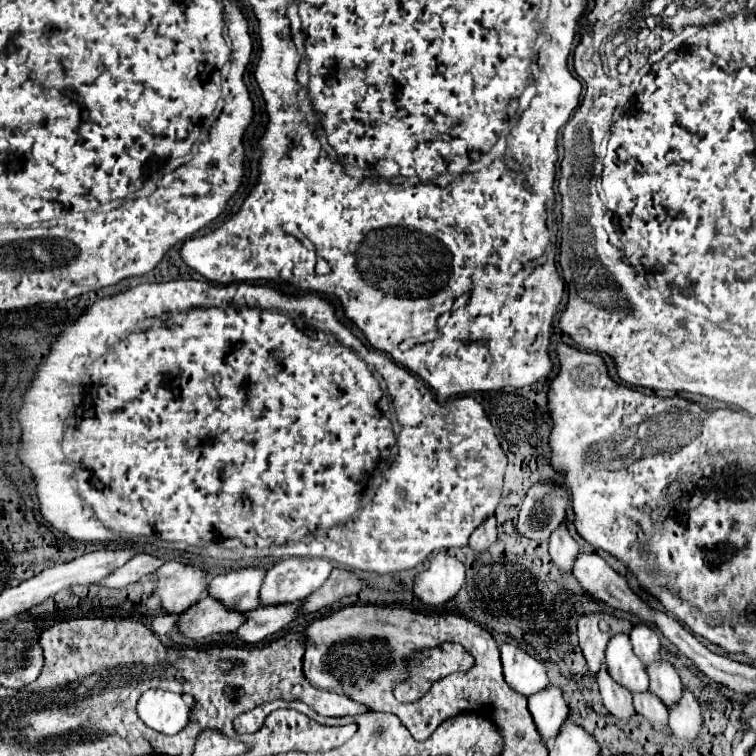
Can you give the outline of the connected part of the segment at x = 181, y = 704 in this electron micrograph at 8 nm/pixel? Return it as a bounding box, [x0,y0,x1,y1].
[137,689,190,735]

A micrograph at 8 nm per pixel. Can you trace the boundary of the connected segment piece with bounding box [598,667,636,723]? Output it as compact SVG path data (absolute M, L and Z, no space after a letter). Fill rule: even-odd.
M602 667L602 671L598 673L598 687L600 687L604 707L612 717L628 723L636 715L632 705L632 695L624 687L612 681L612 677L606 673L606 667Z

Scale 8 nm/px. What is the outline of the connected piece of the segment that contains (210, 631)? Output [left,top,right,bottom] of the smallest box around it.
[178,597,244,641]

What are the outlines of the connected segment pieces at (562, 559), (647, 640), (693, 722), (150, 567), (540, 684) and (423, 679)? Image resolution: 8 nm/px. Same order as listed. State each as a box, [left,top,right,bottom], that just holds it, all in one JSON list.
[[550,525,580,573],[630,625,660,667],[668,689,704,743],[100,555,164,589],[502,645,546,697],[394,643,474,703]]

